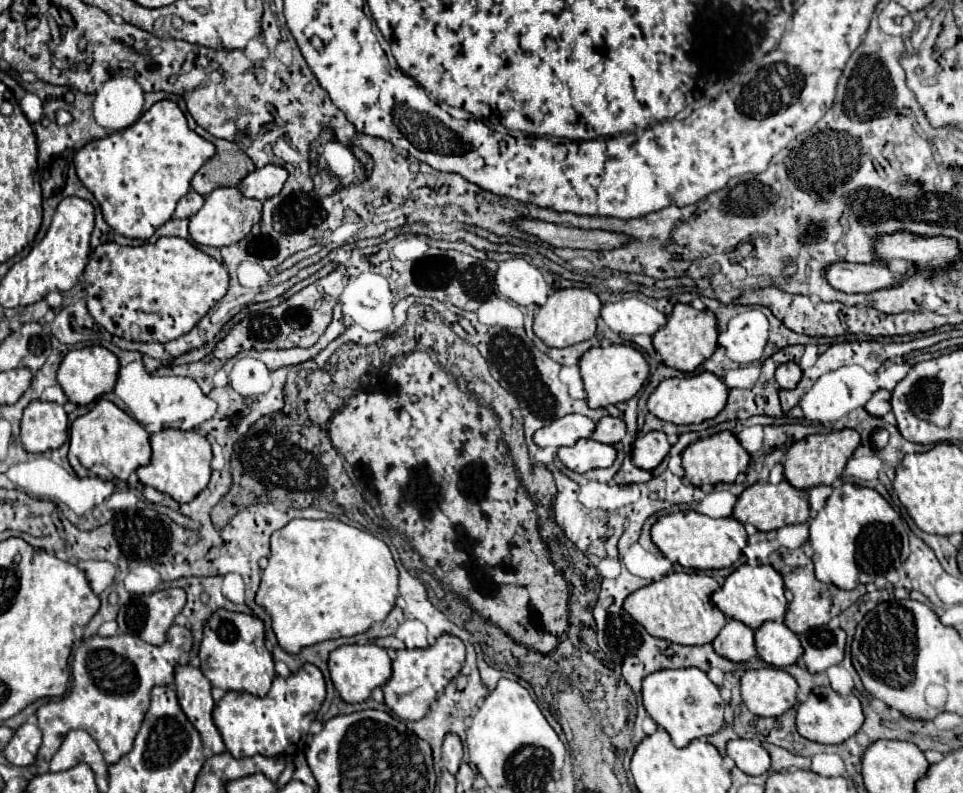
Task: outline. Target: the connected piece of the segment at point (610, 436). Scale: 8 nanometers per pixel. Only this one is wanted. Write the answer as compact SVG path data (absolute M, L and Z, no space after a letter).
M603 417L597 423L597 429L593 433L593 439L605 445L615 445L625 437L625 423L619 417Z

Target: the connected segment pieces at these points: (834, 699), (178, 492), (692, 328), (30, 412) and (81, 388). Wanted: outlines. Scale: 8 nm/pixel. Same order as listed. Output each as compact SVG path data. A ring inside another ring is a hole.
M815 687L809 693L809 699L799 705L797 731L809 741L843 743L843 741L847 741L851 735L855 735L861 729L863 719L865 719L863 709L861 709L861 703L859 703L859 699L855 695L841 697L831 687Z
M163 429L151 435L153 457L151 463L137 469L137 477L143 485L153 487L177 503L193 501L209 483L211 477L211 445L197 431L179 431L179 429Z
M677 303L673 307L673 313L669 315L665 327L661 327L653 335L653 347L661 355L661 359L663 359L663 363L667 367L679 369L683 373L691 373L703 361L707 361L713 355L713 351L717 349L717 335L719 335L717 319L715 319L715 315L709 309L695 311L691 305Z
M33 401L21 419L21 443L27 453L59 449L67 441L67 413L57 403Z
M99 345L93 347L83 347L77 351L69 351L57 371L57 383L63 387L67 399L75 405L89 405L95 399L99 399L105 393L111 393L117 381L117 371L119 371L119 361L117 357Z

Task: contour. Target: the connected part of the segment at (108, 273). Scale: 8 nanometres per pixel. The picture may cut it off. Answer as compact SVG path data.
M161 237L157 243L137 247L103 243L91 253L83 277L91 317L111 335L139 343L179 339L229 289L227 269L181 237Z

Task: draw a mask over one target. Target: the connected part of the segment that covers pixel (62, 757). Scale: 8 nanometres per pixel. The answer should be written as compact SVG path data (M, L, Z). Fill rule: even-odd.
M71 731L63 741L61 749L51 761L51 771L65 771L77 763L87 763L95 775L107 777L107 763L97 747L97 743L85 731Z

